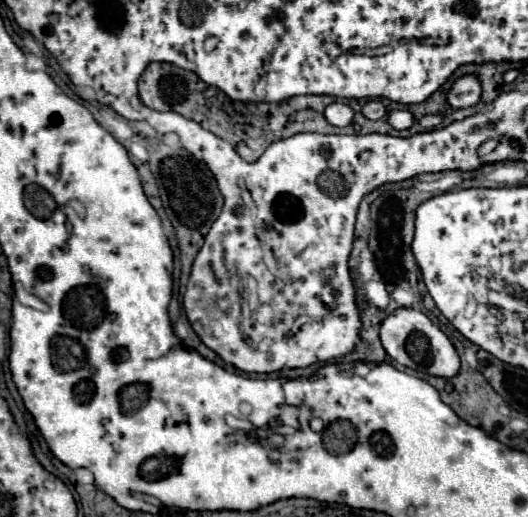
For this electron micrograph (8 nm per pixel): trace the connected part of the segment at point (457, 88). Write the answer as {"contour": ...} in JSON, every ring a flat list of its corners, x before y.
{"contour":[[464,75,452,85,452,89,448,93,448,105,454,109,464,109,464,107,476,105,480,99,480,93,482,93,482,87,480,87,478,79,474,75]]}

